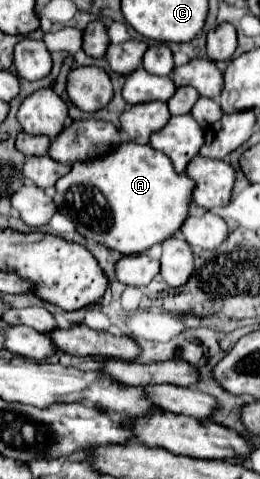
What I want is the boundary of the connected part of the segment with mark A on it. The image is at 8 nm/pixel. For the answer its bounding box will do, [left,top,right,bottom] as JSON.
[55,143,195,255]

